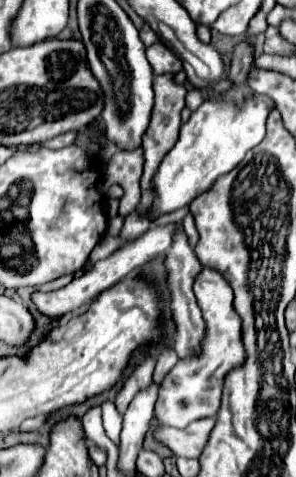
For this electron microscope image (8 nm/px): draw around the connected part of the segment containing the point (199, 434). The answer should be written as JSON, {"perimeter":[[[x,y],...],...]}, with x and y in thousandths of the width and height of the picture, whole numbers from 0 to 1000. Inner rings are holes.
{"perimeter":[[[723,876],[662,881],[615,901],[534,889],[527,901],[520,901],[520,918],[541,931],[554,931],[588,956],[669,960],[696,922],[703,922],[703,910],[709,910],[716,893],[723,893]]]}

